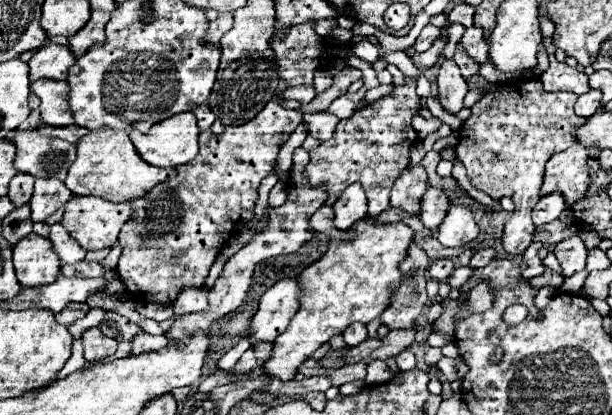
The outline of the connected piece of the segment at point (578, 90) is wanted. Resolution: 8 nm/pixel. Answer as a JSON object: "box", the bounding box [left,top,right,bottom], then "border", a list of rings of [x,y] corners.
{"box":[540,54,590,94],"border":[[[554,54],[550,58],[550,68],[542,72],[540,82],[546,92],[574,92],[574,94],[584,94],[590,90],[588,86],[588,76],[576,68],[570,68],[566,62],[558,62]]]}

